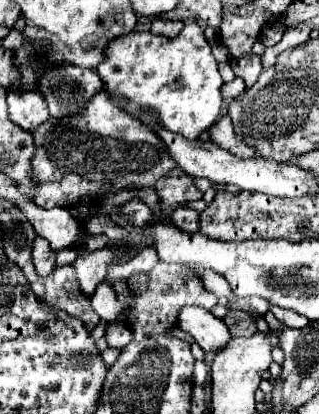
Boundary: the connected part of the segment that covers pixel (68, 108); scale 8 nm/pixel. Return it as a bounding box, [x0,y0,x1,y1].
[39,65,103,117]

